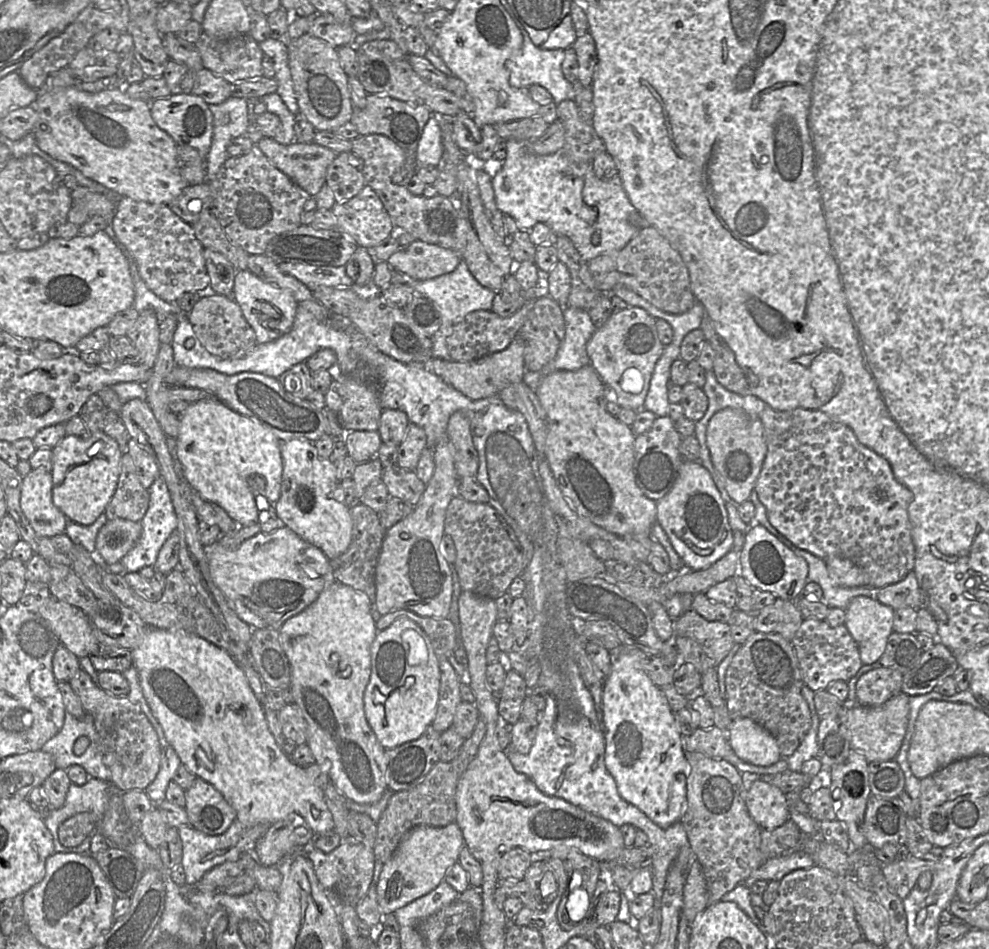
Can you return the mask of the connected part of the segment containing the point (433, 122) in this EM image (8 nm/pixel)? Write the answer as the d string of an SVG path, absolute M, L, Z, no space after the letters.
M433 114L424 126L417 149L417 160L421 166L434 166L441 169L443 158L442 133L438 115Z

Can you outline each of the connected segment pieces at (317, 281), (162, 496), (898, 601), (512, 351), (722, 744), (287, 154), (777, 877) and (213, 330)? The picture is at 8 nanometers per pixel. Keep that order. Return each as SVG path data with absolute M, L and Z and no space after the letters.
M281 263L281 271L295 277L310 291L319 286L352 287L353 280L346 273L346 266L315 266L301 263Z
M162 476L154 480L148 492L149 505L140 521L140 537L120 561L126 573L139 572L147 566L153 567L161 547L177 529L177 516Z
M914 570L901 581L880 588L876 599L893 610L905 607L921 608L923 594Z
M518 335L505 350L476 361L456 362L453 360L431 359L425 365L428 370L466 397L472 400L479 400L498 395L504 387L523 381L526 371L524 352L525 342Z
M716 726L697 728L690 736L684 737L684 750L700 752L713 759L723 759L731 753L727 733Z
M264 137L257 145L271 164L311 197L326 183L327 169L337 156L331 149L316 143L282 145Z
M803 851L793 854L772 858L754 870L741 884L751 887L757 880L781 881L790 872L798 869L807 869L815 865L812 858Z
M206 290L205 294L187 314L197 339L212 355L222 359L238 359L245 356L256 345L256 334L232 297Z

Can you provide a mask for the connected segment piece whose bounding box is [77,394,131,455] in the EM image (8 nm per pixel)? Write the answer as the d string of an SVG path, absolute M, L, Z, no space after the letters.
M97 394L88 398L77 416L82 419L88 433L104 433L117 442L123 455L127 452L131 438L119 414L109 409Z

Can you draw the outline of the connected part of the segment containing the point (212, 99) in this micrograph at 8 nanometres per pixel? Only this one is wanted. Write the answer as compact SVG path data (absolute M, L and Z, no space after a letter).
M203 68L194 74L192 93L200 96L208 105L221 104L232 97L232 83Z

